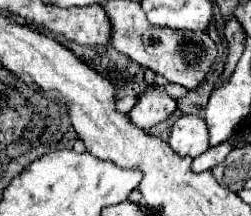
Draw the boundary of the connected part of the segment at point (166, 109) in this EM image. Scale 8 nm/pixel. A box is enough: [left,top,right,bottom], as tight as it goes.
[128,90,176,128]

